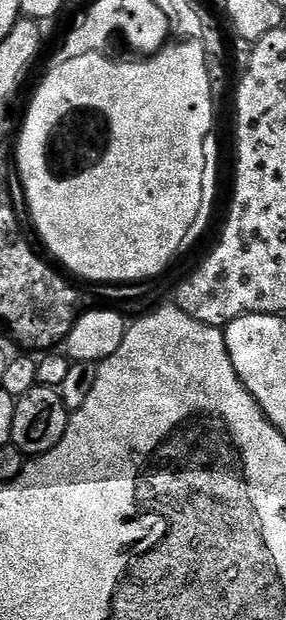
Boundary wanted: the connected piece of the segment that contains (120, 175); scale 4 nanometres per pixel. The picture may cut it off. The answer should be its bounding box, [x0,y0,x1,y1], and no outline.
[17,45,215,283]

